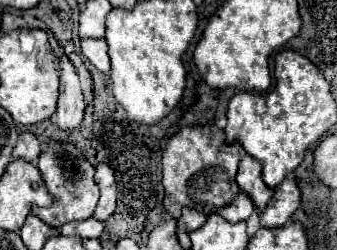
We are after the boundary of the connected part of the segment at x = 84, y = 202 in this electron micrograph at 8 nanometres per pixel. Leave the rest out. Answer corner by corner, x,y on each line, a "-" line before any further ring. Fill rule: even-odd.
48,140
38,156
38,170
46,182
48,192
56,196
56,202
50,208
32,206
34,216
38,216
42,222
54,228
60,228
66,222
78,222
92,216
92,210
96,208
98,202
98,186
94,182
94,166
88,162
88,158
78,146
74,146
72,142
-
66,174
76,174
76,176
68,178

